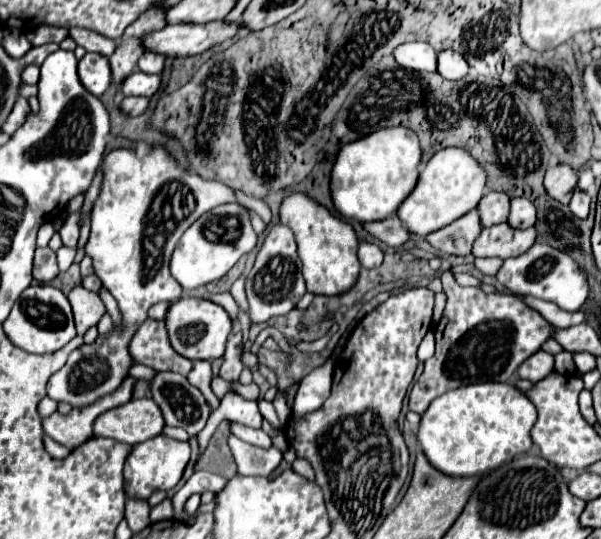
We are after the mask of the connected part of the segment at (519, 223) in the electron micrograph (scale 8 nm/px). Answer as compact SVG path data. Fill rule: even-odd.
M513 198L511 200L511 214L507 220L513 228L531 228L537 222L535 206L527 198Z

